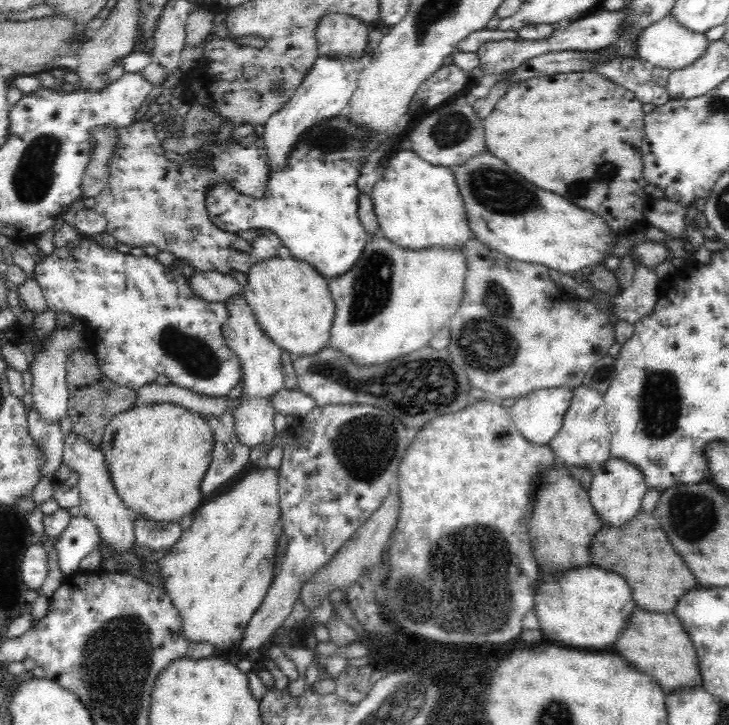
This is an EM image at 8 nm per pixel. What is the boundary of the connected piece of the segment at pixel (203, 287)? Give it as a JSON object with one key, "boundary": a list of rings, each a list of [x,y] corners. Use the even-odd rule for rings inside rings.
{"boundary":[[[220,271],[195,273],[189,280],[196,295],[207,301],[224,303],[232,296],[243,294],[244,288],[234,277]]]}

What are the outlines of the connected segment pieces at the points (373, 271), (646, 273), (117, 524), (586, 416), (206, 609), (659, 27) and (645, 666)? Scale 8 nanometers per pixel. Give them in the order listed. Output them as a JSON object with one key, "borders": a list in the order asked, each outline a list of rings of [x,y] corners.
{"borders":[[[[383,235],[370,237],[357,263],[342,276],[328,280],[335,304],[335,317],[327,346],[345,355],[351,363],[356,363],[359,367],[384,365],[425,347],[458,310],[463,297],[466,269],[461,250],[446,251],[434,247],[408,251],[392,244]]],[[[640,263],[633,275],[633,283],[618,295],[609,296],[617,320],[634,324],[643,316],[649,315],[660,296],[659,281],[654,270]]],[[[71,432],[63,442],[62,465],[78,473],[81,512],[94,523],[102,542],[118,553],[130,551],[135,546],[132,512],[122,503],[114,489],[103,452],[95,450],[90,443],[76,439]]],[[[578,386],[570,403],[569,410],[564,416],[563,426],[549,442],[556,460],[570,468],[586,468],[595,472],[610,456],[611,434],[607,422],[606,407],[603,396],[598,391],[586,386]]],[[[250,466],[243,478],[234,482],[232,490],[214,497],[192,514],[190,528],[182,532],[177,543],[157,562],[161,587],[178,611],[179,632],[187,642],[206,642],[218,650],[236,645],[242,640],[252,615],[262,604],[274,578],[275,550],[283,532],[278,473],[273,468]]],[[[669,15],[646,28],[646,31],[636,38],[636,51],[638,51],[638,59],[649,65],[650,68],[658,67],[673,71],[686,68],[696,62],[708,48],[709,42],[704,35],[698,35],[680,27],[678,22]]],[[[634,610],[634,616],[630,616],[626,632],[622,632],[622,640],[618,640],[614,648],[634,668],[654,676],[656,682],[664,688],[664,692],[672,693],[688,686],[699,685],[701,676],[698,672],[698,658],[694,646],[690,642],[688,632],[684,632],[680,620],[674,614]]]]}

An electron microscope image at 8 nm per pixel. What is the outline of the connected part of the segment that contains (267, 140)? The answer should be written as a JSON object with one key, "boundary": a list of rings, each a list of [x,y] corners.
{"boundary":[[[318,56],[309,70],[309,74],[302,80],[288,102],[275,112],[264,124],[263,141],[268,153],[267,165],[269,172],[276,172],[286,166],[294,146],[302,138],[304,132],[318,126],[320,122],[339,116],[339,112],[347,106],[357,83],[359,72],[367,65],[368,59],[362,58],[357,62],[343,62],[342,60],[327,59]]]}

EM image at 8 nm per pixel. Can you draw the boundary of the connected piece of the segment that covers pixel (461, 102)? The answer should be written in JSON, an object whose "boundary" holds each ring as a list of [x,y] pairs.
{"boundary":[[[463,96],[452,99],[437,106],[436,110],[424,118],[426,122],[410,132],[412,151],[430,164],[451,167],[461,165],[472,154],[482,153],[485,148],[485,132],[483,121],[476,118],[472,105],[466,103]]]}

